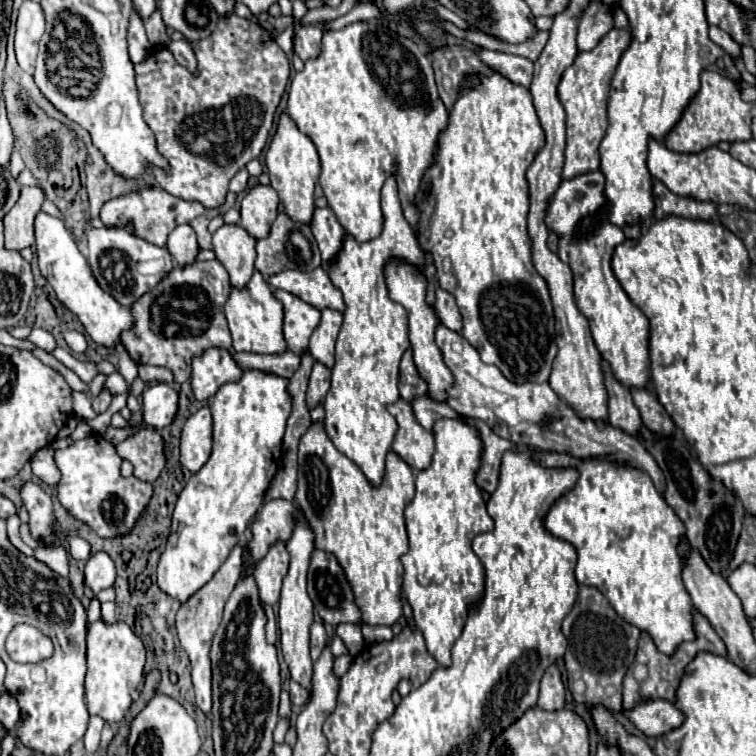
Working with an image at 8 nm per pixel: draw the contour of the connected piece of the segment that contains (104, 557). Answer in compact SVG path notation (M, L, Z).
M96 552L86 560L84 568L84 580L86 586L92 588L92 592L100 592L104 588L110 588L116 578L116 564L106 552Z

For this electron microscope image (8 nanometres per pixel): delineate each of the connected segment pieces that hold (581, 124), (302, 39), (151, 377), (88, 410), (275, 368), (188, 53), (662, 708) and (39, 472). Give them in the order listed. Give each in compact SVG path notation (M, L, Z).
M612 28L608 34L602 36L598 46L590 54L578 54L574 64L562 74L562 80L558 86L558 96L568 114L562 178L572 178L574 174L584 174L584 172L600 168L598 144L602 142L606 128L608 128L606 104L608 104L610 82L612 82L614 70L618 66L618 60L624 54L624 50L630 46L630 42L632 42L632 34L628 28L624 28L624 30Z
M300 26L294 32L294 52L302 60L310 60L318 56L320 50L320 38L322 30L318 26Z
M142 364L138 374L146 382L170 382L170 372L166 368L152 368L152 366Z
M74 392L74 412L76 416L82 416L86 420L96 418L96 412L90 406L90 398L88 396L78 396L80 392Z
M290 350L280 354L234 354L234 358L238 358L242 370L258 368L288 379L300 368L300 356Z
M188 40L170 42L170 44L168 44L168 50L174 54L174 58L176 58L182 66L186 66L188 70L196 70L196 58L194 58L194 52L192 52Z
M644 700L632 710L622 712L640 732L646 736L662 736L682 724L682 714L674 710L674 704L668 700Z
M46 448L46 450L38 450L38 454L34 454L34 458L30 460L32 464L32 472L46 484L54 486L60 480L60 470L54 462L54 448Z

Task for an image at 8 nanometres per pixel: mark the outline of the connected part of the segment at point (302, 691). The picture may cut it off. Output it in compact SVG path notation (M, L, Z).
M290 680L290 698L292 698L294 706L306 706L306 702L310 698L310 692L304 686L300 686L298 682Z

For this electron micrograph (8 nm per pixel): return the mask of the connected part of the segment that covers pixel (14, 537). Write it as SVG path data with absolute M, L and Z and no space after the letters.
M10 516L6 522L8 522L8 540L10 540L22 554L32 556L32 548L26 546L26 544L22 542L22 538L20 538L20 520L18 520L18 516Z

